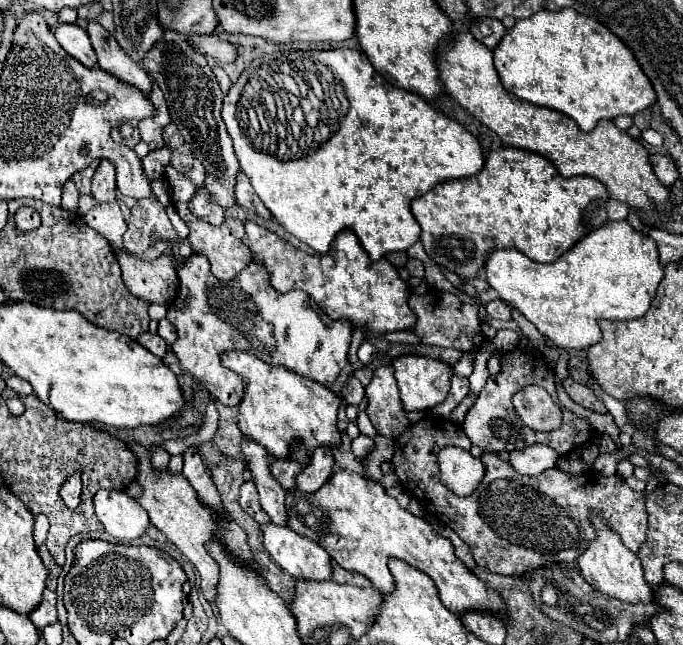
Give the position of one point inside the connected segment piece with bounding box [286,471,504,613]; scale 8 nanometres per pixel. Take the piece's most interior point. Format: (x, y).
(350, 516)

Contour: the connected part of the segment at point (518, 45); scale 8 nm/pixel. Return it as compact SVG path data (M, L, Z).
M544 9L528 19L518 19L494 49L494 65L508 93L514 93L528 103L560 111L574 119L584 131L592 131L592 127L600 119L616 119L620 115L634 117L636 113L656 103L656 91L628 45L600 21L580 15L572 9Z

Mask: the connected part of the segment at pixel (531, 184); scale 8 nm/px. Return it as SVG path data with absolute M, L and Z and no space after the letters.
M502 147L490 151L480 175L442 181L428 193L412 199L412 213L422 227L420 239L426 255L434 263L444 265L464 279L470 279L482 273L488 253L500 247L516 247L538 263L556 261L592 229L598 229L608 221L608 201L608 189L598 179L588 175L562 177L552 161L542 155L518 147Z

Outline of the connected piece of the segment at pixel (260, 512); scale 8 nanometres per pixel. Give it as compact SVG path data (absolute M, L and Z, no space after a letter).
M248 481L240 487L240 499L238 499L240 507L250 515L254 517L258 523L268 523L270 517L268 513L260 507L260 501L258 501L258 491L256 491L256 485L254 481Z

